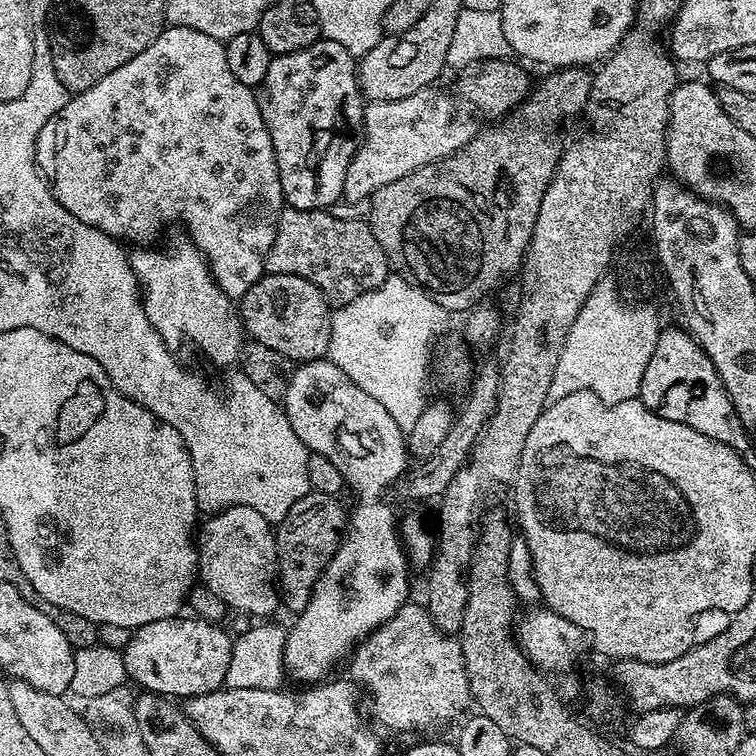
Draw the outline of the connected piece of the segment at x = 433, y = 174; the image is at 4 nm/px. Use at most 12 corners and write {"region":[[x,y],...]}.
{"region":[[593,73],[382,186],[389,269],[449,314],[521,271]]}

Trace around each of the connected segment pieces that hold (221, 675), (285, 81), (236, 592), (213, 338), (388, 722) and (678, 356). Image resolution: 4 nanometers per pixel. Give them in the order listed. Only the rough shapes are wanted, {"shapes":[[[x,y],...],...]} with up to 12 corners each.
{"shapes":[[[199,618],[135,629],[122,653],[146,692],[225,687],[231,635]],[[273,56],[256,101],[285,205],[331,209],[360,149],[357,57]],[[230,506],[198,532],[199,579],[229,609],[278,608],[276,534]],[[188,240],[130,259],[169,350],[216,368],[246,343],[233,297]],[[423,603],[361,640],[351,683],[384,728],[473,703],[459,639]],[[668,327],[638,398],[749,455],[738,418],[703,348]]]}

